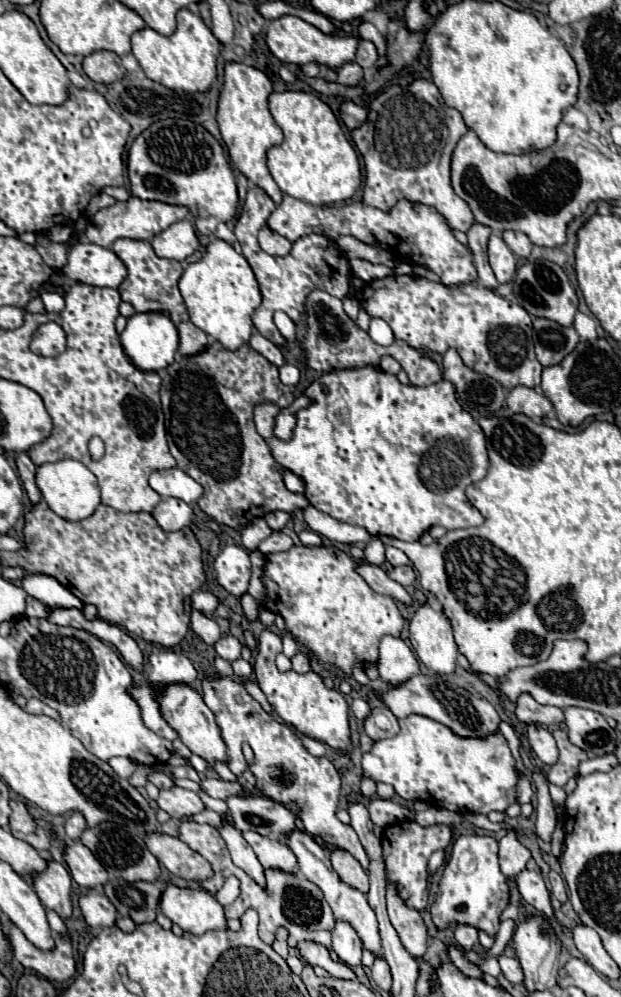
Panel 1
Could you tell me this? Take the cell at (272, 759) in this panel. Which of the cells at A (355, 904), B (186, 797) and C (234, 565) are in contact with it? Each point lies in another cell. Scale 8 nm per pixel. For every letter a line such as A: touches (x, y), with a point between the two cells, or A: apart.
A: touches (312, 836)
B: apart
C: apart

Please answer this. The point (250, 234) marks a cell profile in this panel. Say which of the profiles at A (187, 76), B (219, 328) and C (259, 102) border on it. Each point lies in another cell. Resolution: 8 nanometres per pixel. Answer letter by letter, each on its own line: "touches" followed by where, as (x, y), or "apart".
A: apart
B: touches (257, 285)
C: touches (265, 193)

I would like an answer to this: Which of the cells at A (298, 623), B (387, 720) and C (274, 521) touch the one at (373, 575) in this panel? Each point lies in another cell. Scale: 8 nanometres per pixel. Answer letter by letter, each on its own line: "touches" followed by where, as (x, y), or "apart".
A: touches (371, 587)
B: apart
C: apart

